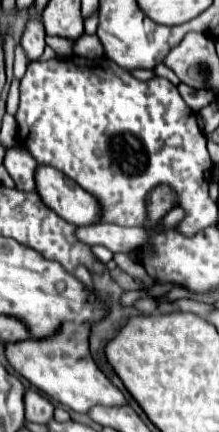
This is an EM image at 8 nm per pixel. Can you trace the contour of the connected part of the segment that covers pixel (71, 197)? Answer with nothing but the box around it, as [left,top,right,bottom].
[35,166,101,226]

